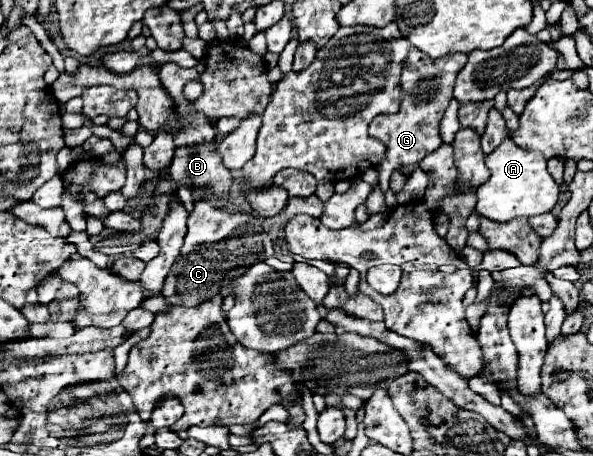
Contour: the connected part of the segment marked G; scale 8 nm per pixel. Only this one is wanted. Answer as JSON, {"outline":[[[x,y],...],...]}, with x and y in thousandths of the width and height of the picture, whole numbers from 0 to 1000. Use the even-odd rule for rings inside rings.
{"outline":[[[702,103],[691,107],[678,164],[675,164],[675,239],[671,248],[636,252],[631,270],[624,270],[624,296],[641,305],[651,318],[651,344],[644,349],[637,379],[641,379],[641,414],[654,419],[654,393],[661,375],[675,371],[678,362],[695,362],[712,353],[718,340],[735,331],[745,318],[742,300],[742,261],[749,257],[749,243],[762,217],[762,195],[772,156],[786,143],[789,121],[782,116],[759,116],[742,129],[725,129]]]}

